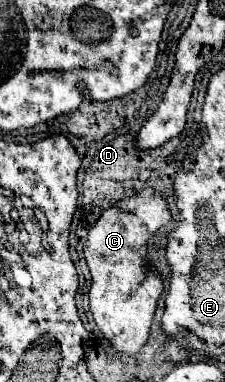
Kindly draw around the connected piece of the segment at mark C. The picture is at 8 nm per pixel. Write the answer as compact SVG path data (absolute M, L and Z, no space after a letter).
M146 186L142 192L120 200L102 212L98 222L88 230L84 256L90 268L90 312L106 340L128 356L134 356L148 340L156 302L162 294L162 278L148 272L152 240L158 230L172 222L166 200Z

